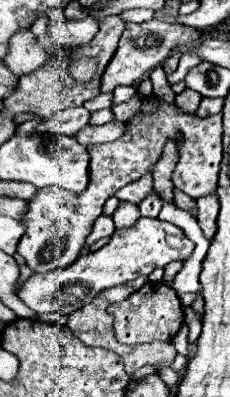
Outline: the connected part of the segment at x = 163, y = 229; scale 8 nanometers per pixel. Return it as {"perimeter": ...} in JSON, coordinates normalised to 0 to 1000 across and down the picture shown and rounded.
{"perimeter":[[[617,547],[583,572],[565,577],[513,577],[478,612],[452,617],[426,632],[348,642],[313,668],[209,683],[191,693],[148,688],[113,708],[96,708],[70,728],[70,743],[87,748],[96,763],[113,763],[148,788],[287,788],[304,793],[313,783],[348,778],[357,768],[391,763],[435,733],[574,708],[609,693],[652,693],[661,678],[678,673],[722,673],[739,657],[809,657],[826,647],[826,632],[843,632],[835,607],[739,607],[739,597],[800,602],[791,577],[765,567],[713,562],[696,552],[652,552]]]}

